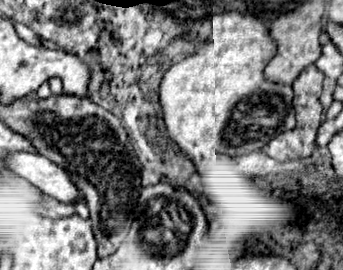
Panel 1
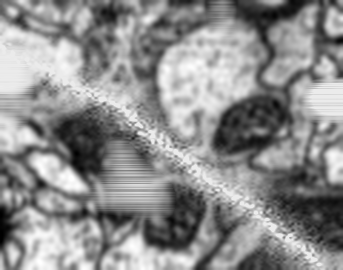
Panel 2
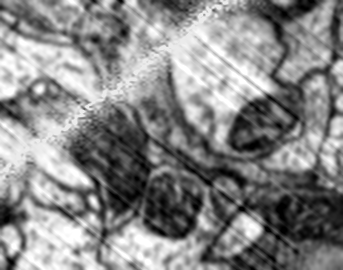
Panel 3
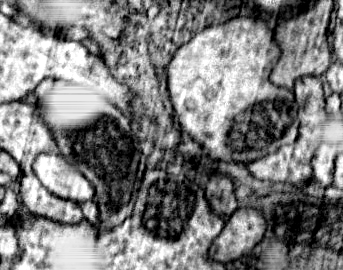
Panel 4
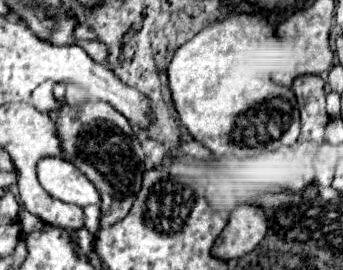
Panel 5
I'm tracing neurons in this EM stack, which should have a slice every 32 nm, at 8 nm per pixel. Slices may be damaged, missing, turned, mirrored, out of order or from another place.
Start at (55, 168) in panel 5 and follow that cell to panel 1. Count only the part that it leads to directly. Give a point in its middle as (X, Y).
(41, 172)

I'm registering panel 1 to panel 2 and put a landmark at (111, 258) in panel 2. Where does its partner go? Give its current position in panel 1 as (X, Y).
(104, 266)

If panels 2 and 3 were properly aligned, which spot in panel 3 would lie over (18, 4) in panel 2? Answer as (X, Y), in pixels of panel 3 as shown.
(19, 14)

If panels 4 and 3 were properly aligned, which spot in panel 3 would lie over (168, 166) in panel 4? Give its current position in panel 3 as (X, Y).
(174, 161)

